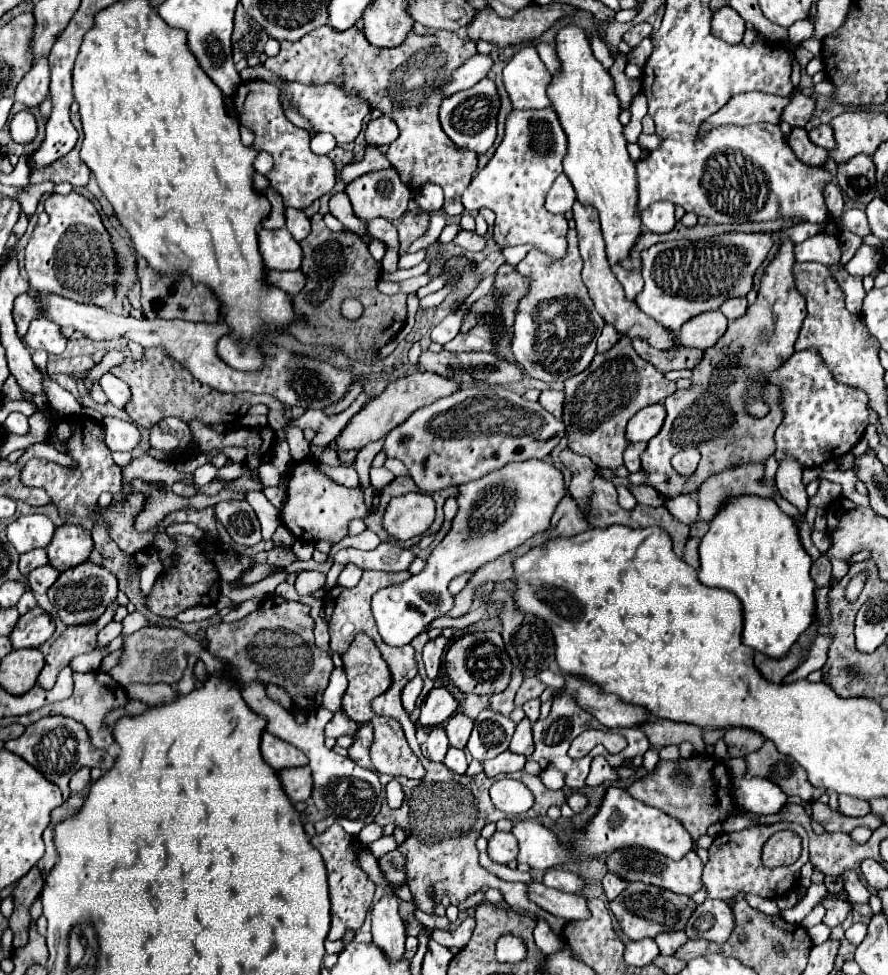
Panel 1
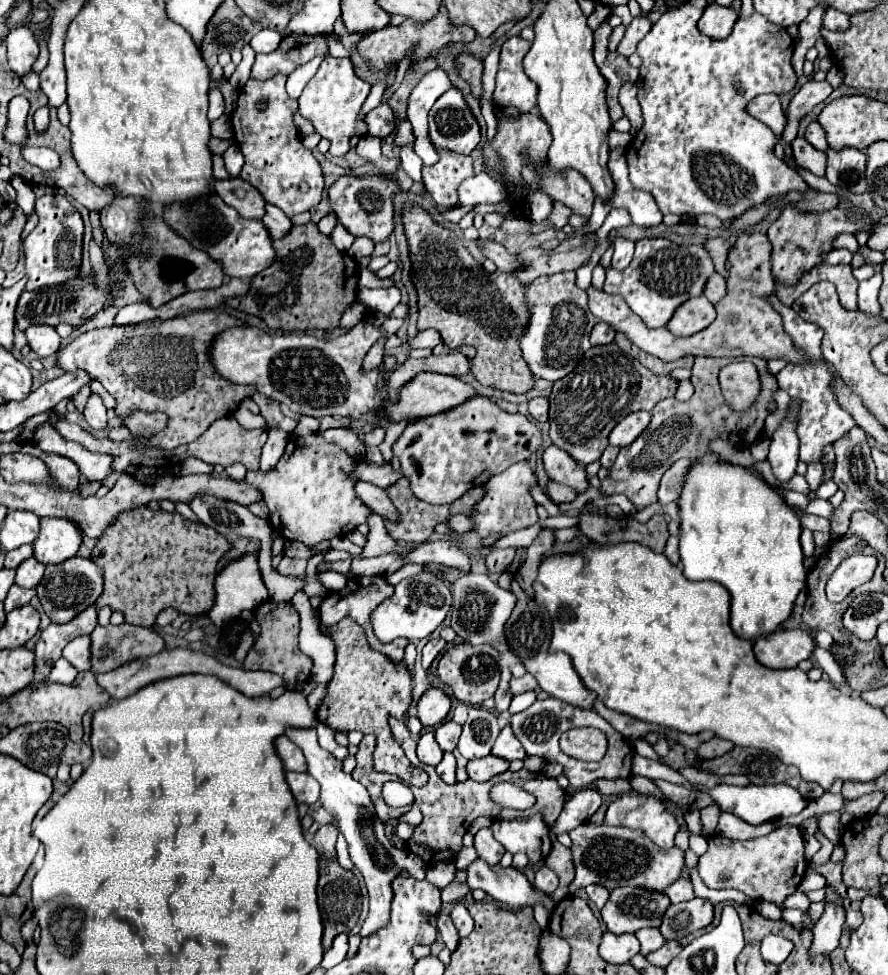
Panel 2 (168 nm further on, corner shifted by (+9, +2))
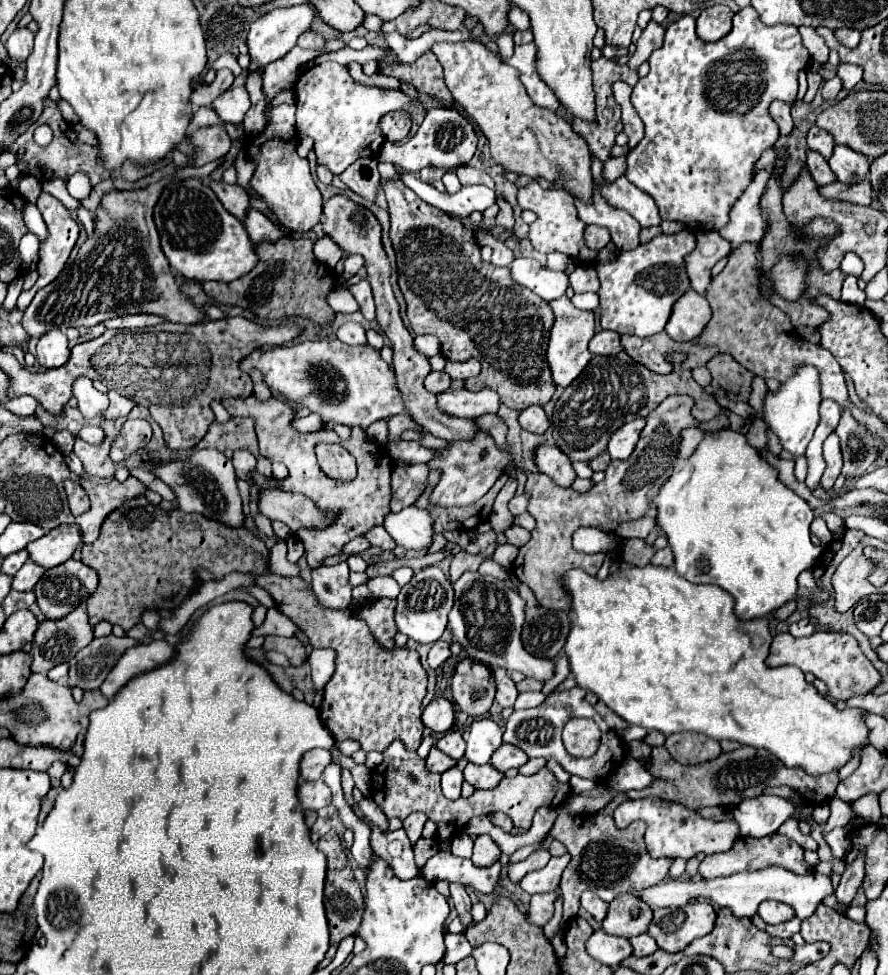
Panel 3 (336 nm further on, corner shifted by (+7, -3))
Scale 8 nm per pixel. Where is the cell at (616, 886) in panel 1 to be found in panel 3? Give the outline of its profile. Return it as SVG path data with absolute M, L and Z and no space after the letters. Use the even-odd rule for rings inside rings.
M586 890L586 892L582 894L582 898L580 898L580 906L582 906L588 914L592 914L596 922L602 922L602 920L606 918L608 904L606 904L604 900L600 900L600 898L598 898L594 892L590 892L590 890Z

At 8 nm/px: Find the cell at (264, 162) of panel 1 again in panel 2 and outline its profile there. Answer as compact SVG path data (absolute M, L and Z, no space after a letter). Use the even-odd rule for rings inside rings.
M232 143L232 145L222 153L222 157L224 157L226 171L230 173L230 177L236 177L236 175L240 173L242 165L244 165L244 155L242 155L242 151L236 147L236 143Z

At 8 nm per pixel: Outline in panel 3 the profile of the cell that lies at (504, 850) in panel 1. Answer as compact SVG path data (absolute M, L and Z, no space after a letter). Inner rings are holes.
M478 836L474 840L474 854L472 854L472 862L478 864L480 868L486 868L494 862L500 860L500 848L496 846L496 842L490 836Z

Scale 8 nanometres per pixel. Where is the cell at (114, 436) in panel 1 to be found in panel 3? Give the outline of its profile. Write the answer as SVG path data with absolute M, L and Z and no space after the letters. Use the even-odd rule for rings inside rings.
M80 376L72 384L72 394L78 400L78 410L86 418L102 418L102 410L108 406L108 398L106 398L106 394L98 392L92 386L92 380L90 378Z

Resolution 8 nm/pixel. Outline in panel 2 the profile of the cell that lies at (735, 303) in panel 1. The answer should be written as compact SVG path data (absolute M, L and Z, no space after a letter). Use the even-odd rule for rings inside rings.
M714 273L714 275L708 279L708 283L706 283L704 297L706 297L712 305L716 305L718 299L724 299L726 293L728 293L728 285L726 285L724 277L718 275L718 273Z

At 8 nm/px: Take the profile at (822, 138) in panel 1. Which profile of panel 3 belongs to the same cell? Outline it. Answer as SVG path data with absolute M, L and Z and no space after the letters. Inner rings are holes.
M812 126L810 132L808 132L808 148L820 152L824 158L830 158L832 156L832 148L834 148L834 140L822 128Z

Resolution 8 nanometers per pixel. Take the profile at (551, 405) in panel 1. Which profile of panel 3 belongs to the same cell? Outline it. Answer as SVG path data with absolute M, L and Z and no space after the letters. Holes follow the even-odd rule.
M530 406L530 408L522 410L518 422L520 422L520 426L524 430L534 432L534 434L544 434L548 430L548 426L550 426L548 416L546 416L546 412L540 406Z

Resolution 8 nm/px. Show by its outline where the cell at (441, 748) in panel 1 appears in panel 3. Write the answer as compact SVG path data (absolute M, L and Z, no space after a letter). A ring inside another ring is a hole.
M436 746L430 750L430 754L428 754L428 758L426 758L426 768L428 768L430 772L442 774L442 772L446 772L446 770L452 768L452 766L456 766L456 760L454 760L454 758L446 756L446 754L440 752Z

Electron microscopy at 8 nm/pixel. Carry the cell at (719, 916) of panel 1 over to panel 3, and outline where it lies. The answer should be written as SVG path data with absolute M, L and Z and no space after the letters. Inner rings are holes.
M692 900L684 906L656 908L648 926L648 934L664 952L680 952L692 940L702 938L714 930L716 912L704 900Z

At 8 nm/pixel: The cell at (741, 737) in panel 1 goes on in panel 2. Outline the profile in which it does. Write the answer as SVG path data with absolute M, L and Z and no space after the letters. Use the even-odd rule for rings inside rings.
M712 737L710 741L702 743L702 747L698 749L698 755L702 759L714 759L714 757L720 757L720 755L726 755L728 751L732 751L732 741L728 739L722 739L722 737Z

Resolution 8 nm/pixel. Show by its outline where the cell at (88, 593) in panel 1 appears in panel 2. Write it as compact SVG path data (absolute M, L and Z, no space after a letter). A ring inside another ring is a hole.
M70 557L60 565L46 565L46 573L36 587L38 599L46 615L54 623L70 623L80 611L96 603L96 599L102 595L102 589L104 583L102 583L100 567L96 567L92 559L84 559L84 557Z

